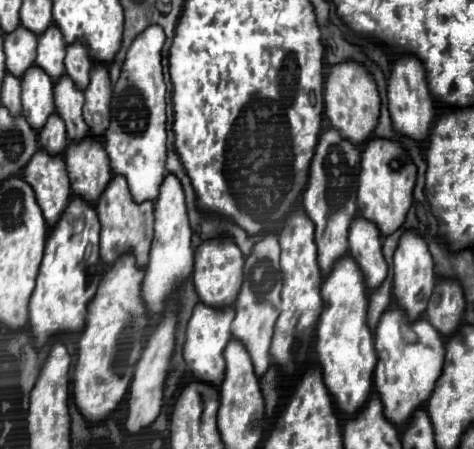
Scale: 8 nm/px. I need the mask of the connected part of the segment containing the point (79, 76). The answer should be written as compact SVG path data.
M80 42L68 46L64 64L66 64L66 72L74 80L74 84L80 90L86 90L88 78L90 78L90 70L92 70L92 58L88 56L88 50Z

